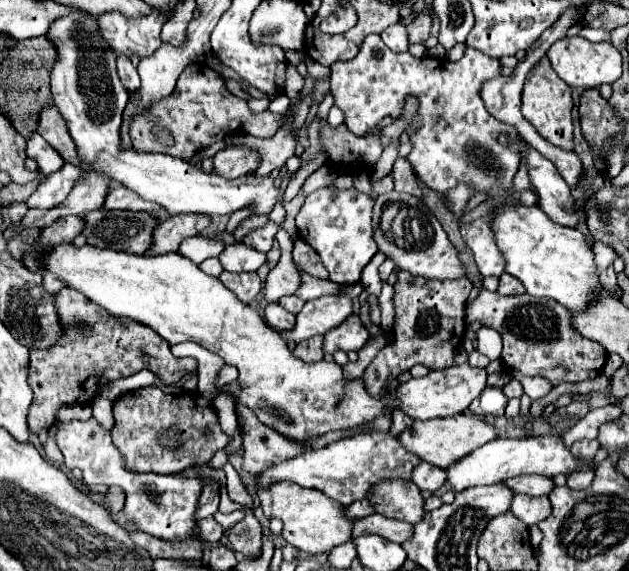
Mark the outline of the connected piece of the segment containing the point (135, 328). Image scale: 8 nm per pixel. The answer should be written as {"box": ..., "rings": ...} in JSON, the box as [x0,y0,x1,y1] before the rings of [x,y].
{"box":[29,289,195,435],"rings":[[[61,289],[53,297],[63,333],[49,349],[31,349],[29,385],[35,393],[29,409],[31,433],[39,435],[41,429],[51,429],[57,423],[57,413],[63,405],[91,403],[99,387],[127,377],[127,371],[141,371],[143,367],[151,369],[163,381],[163,385],[169,387],[195,371],[195,359],[177,359],[171,353],[169,343],[163,341],[155,331],[135,321],[123,323],[123,319],[111,317],[81,291]]]}

